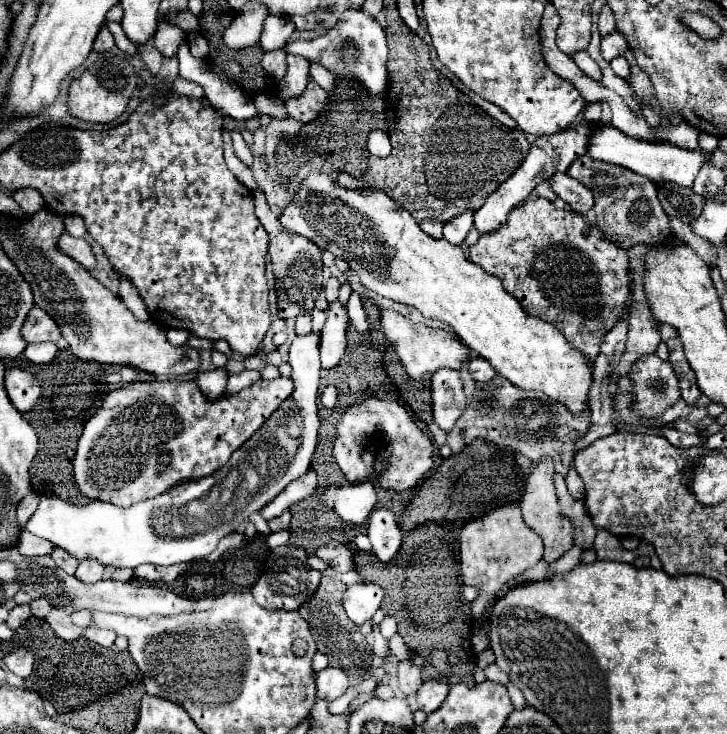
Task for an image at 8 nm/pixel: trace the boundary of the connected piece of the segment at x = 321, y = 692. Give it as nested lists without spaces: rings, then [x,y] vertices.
[[[324,668],[316,674],[316,696],[322,700],[336,700],[348,688],[348,678],[340,668]]]

